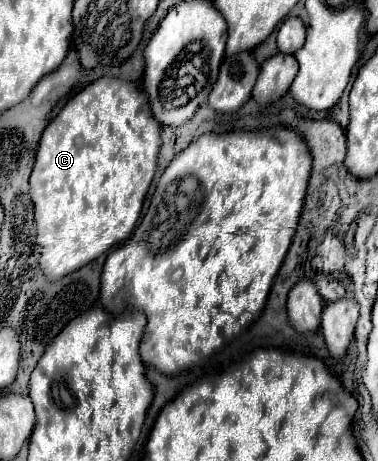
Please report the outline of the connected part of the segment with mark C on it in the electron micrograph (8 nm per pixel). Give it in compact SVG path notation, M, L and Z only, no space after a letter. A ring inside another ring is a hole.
M102 77L84 87L48 123L30 175L30 199L34 203L38 239L44 239L44 247L52 249L48 251L48 257L40 261L40 269L50 281L82 269L110 247L132 235L144 197L156 173L156 159L162 143L160 133L162 125L152 117L144 91L136 83L116 77Z

